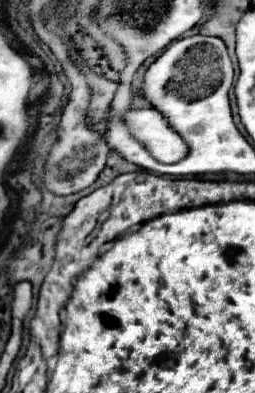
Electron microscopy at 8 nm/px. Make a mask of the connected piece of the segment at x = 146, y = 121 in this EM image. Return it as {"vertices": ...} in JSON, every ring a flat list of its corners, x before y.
{"vertices":[[131,109,123,113,123,121,133,137,159,161,177,163,185,157,187,145,169,129,169,123,155,109]]}

